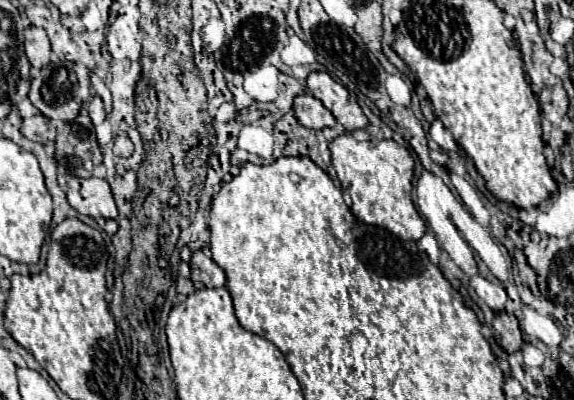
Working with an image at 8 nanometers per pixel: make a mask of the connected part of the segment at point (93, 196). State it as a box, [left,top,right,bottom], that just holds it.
[68,177,116,219]

